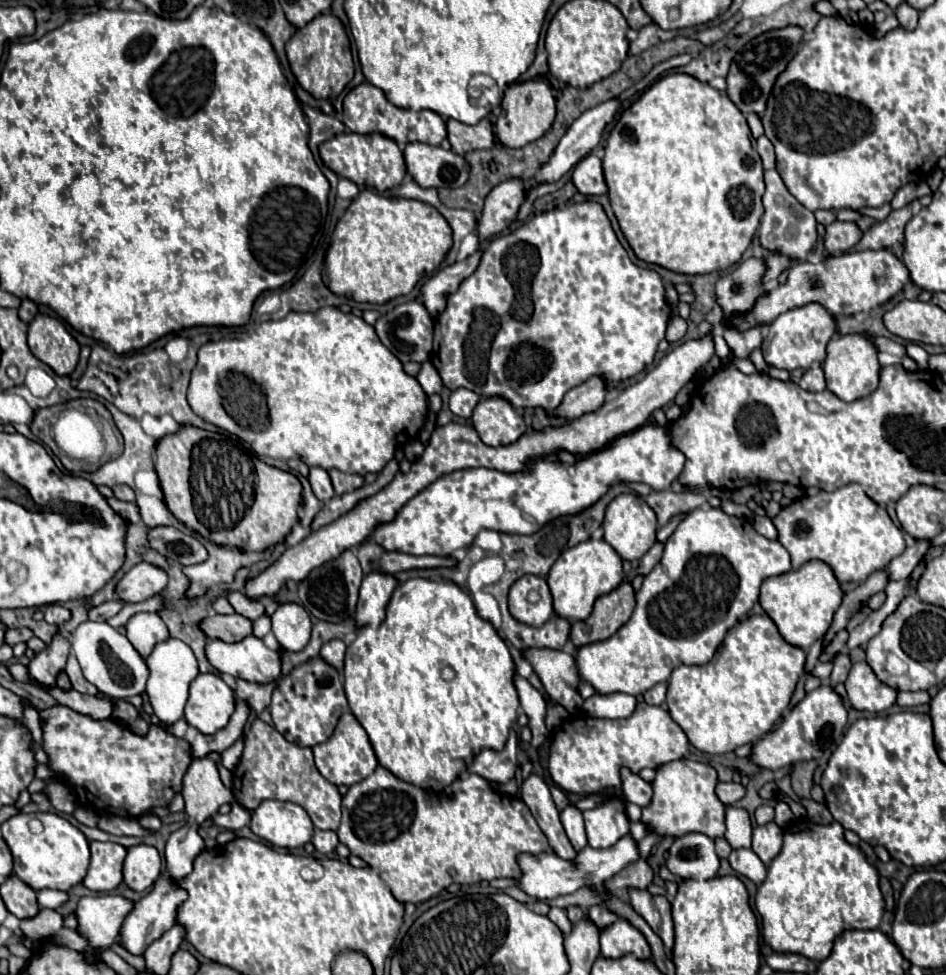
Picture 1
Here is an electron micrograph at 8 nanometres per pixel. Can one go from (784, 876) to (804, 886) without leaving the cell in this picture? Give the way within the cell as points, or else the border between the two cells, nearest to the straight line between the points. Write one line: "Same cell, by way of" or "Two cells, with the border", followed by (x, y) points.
Same cell, by way of (794, 877)

